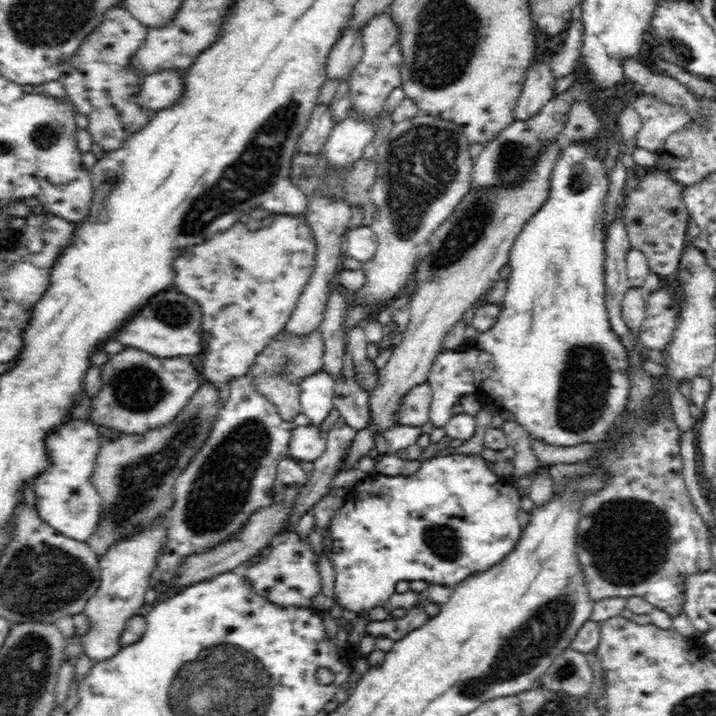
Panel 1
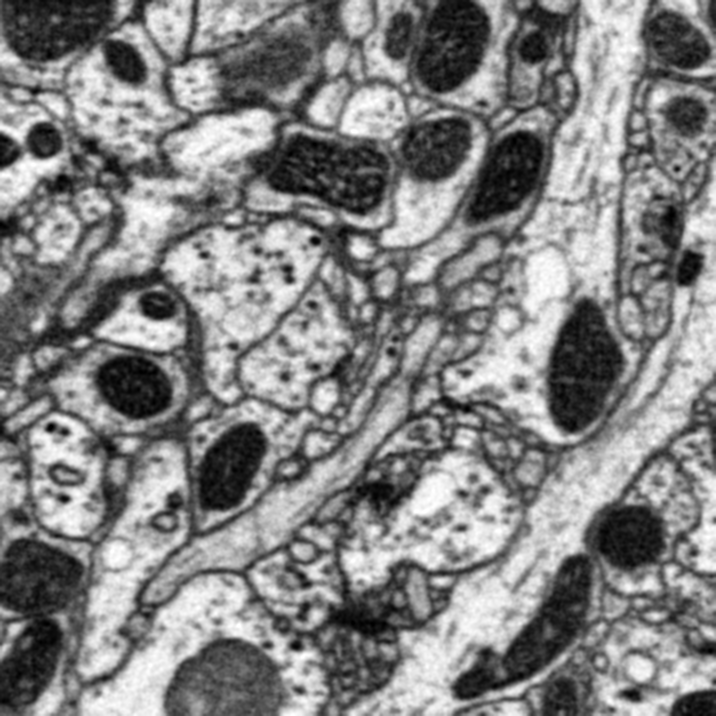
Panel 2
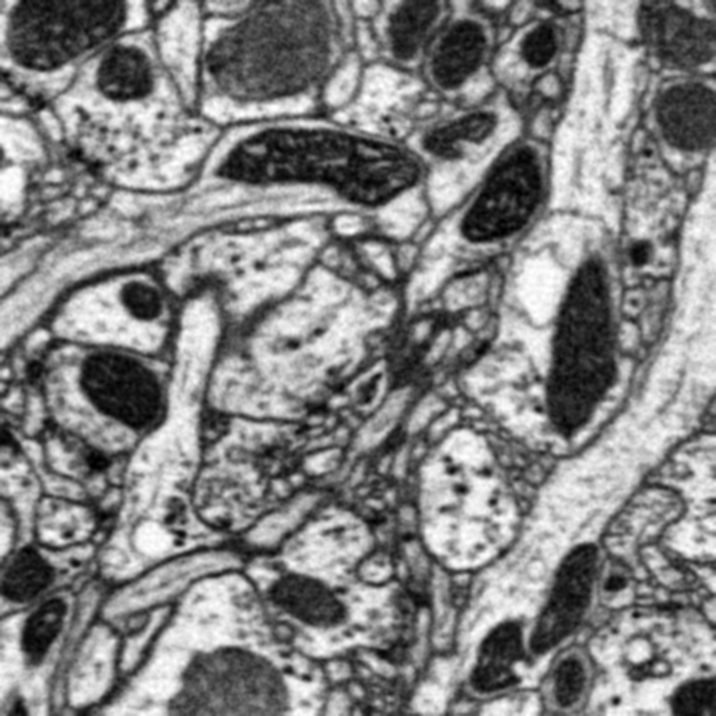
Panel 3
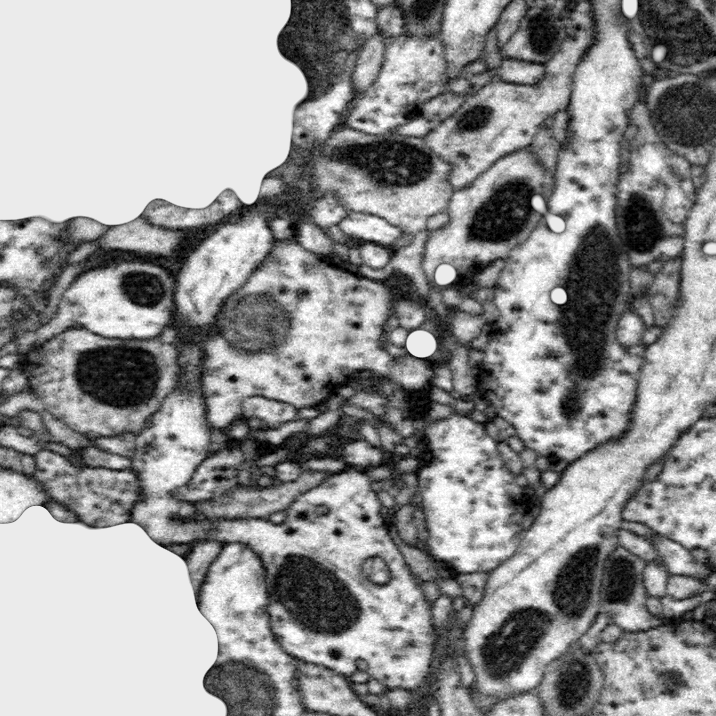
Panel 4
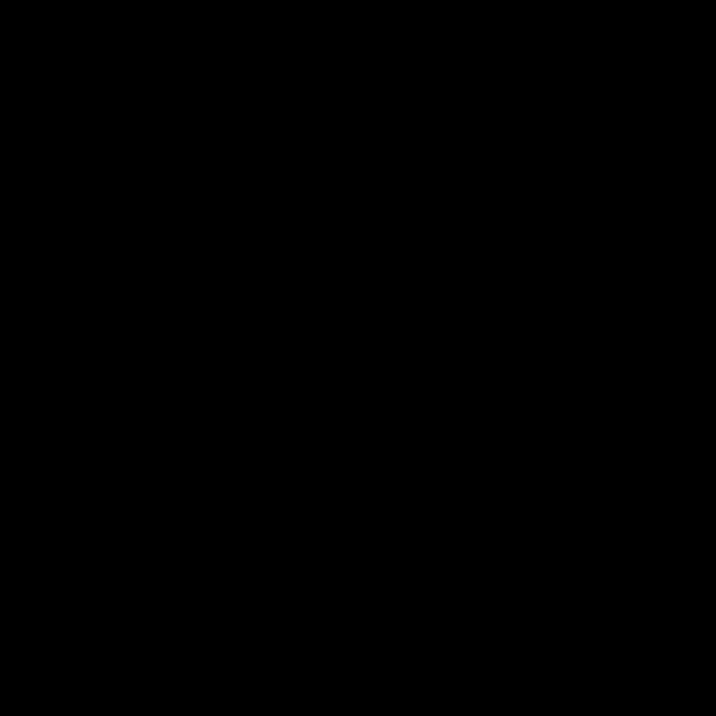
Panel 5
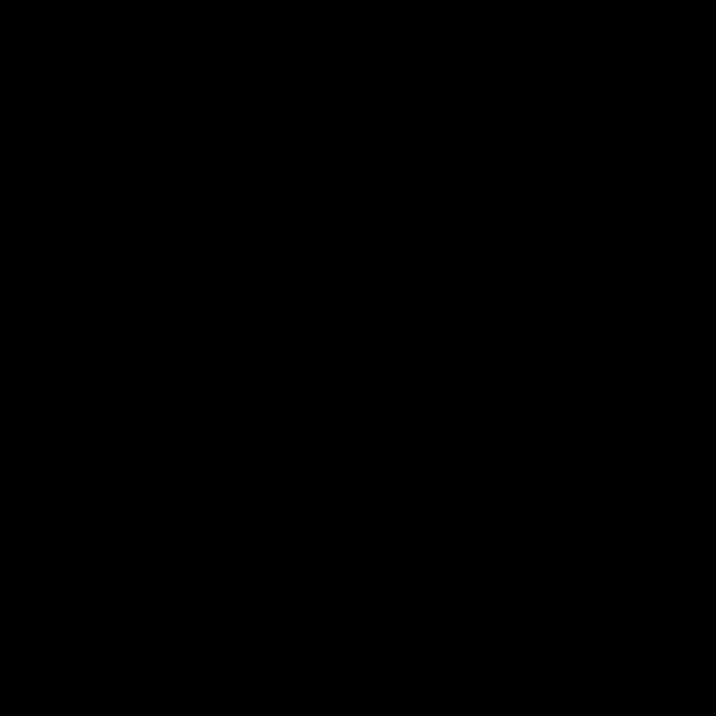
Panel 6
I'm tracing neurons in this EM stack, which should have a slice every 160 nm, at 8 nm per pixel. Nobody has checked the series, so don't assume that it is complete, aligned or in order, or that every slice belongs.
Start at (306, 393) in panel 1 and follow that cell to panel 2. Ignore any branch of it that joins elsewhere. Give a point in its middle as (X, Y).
(325, 397)

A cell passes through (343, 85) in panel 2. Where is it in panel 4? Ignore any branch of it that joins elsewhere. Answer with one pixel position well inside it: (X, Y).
(372, 56)

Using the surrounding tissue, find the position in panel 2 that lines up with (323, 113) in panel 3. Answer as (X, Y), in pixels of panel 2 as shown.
(329, 116)

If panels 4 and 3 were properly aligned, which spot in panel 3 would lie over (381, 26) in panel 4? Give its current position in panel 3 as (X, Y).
(376, 30)

